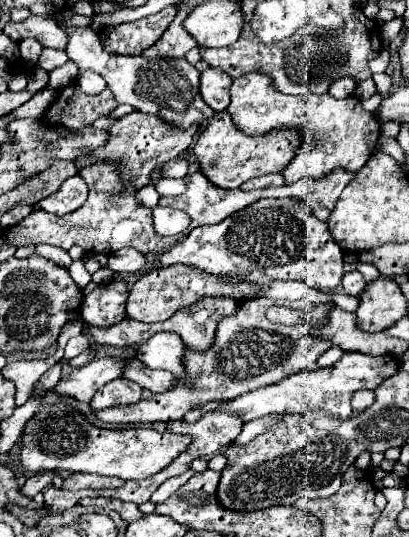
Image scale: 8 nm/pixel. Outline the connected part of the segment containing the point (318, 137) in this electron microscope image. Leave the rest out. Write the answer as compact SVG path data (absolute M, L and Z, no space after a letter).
M246 73L232 81L230 97L232 97L232 103L228 105L228 113L232 115L238 129L242 129L246 135L264 135L270 129L280 129L280 127L304 129L306 139L298 155L282 173L288 185L304 177L320 179L324 175L330 175L336 169L360 171L366 165L368 157L376 151L380 123L374 119L372 113L362 109L362 101L354 95L344 99L334 99L328 93L284 95L276 91L270 75Z

